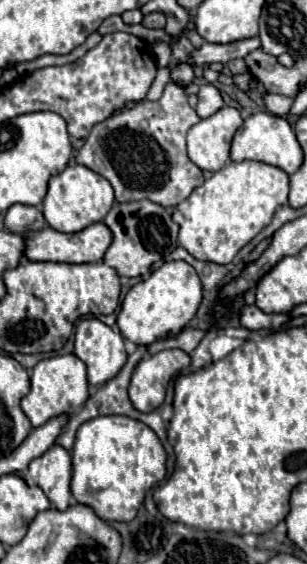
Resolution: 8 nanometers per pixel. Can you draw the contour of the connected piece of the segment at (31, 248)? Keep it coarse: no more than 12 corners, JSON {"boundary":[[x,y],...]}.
{"boundary":[[103,222],[81,232],[25,234],[33,262],[101,262],[111,244]]}

